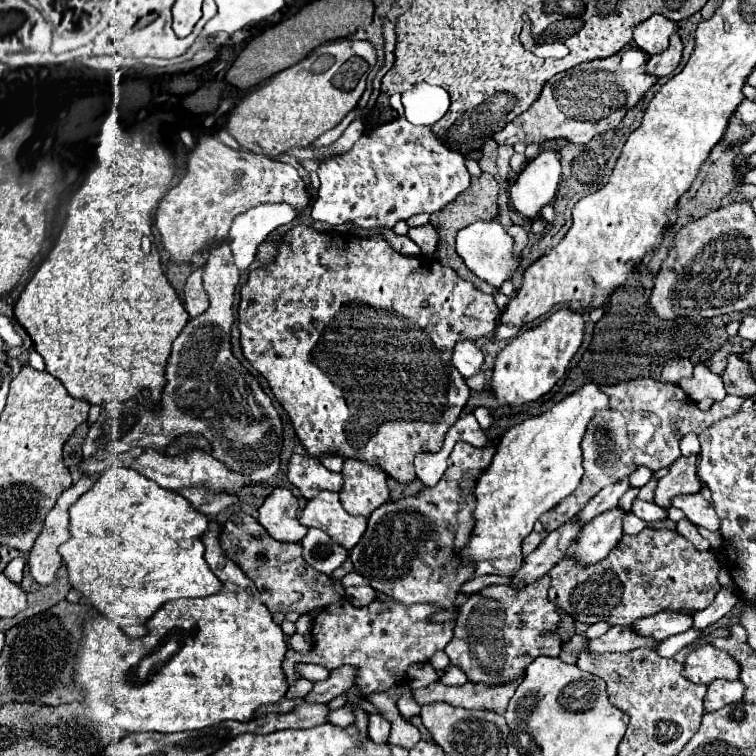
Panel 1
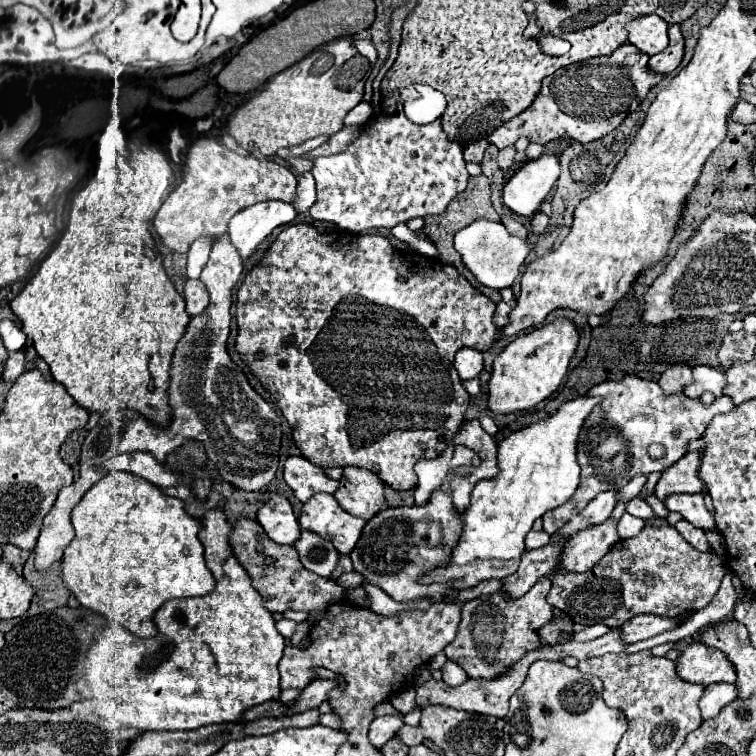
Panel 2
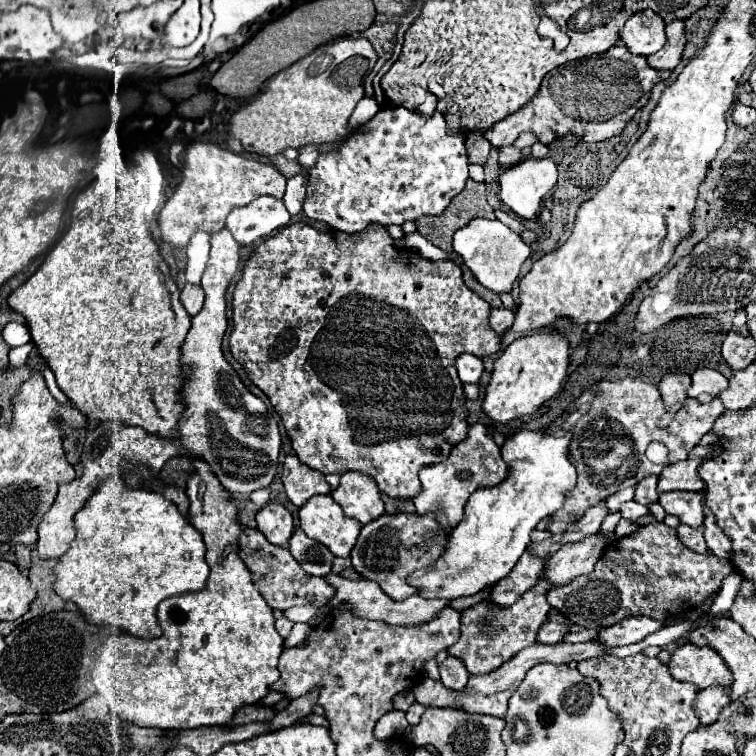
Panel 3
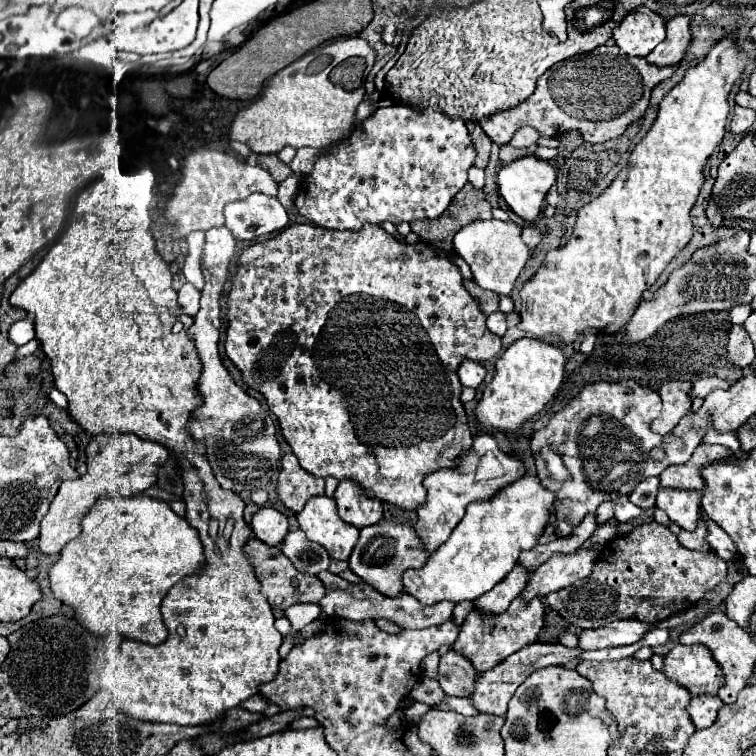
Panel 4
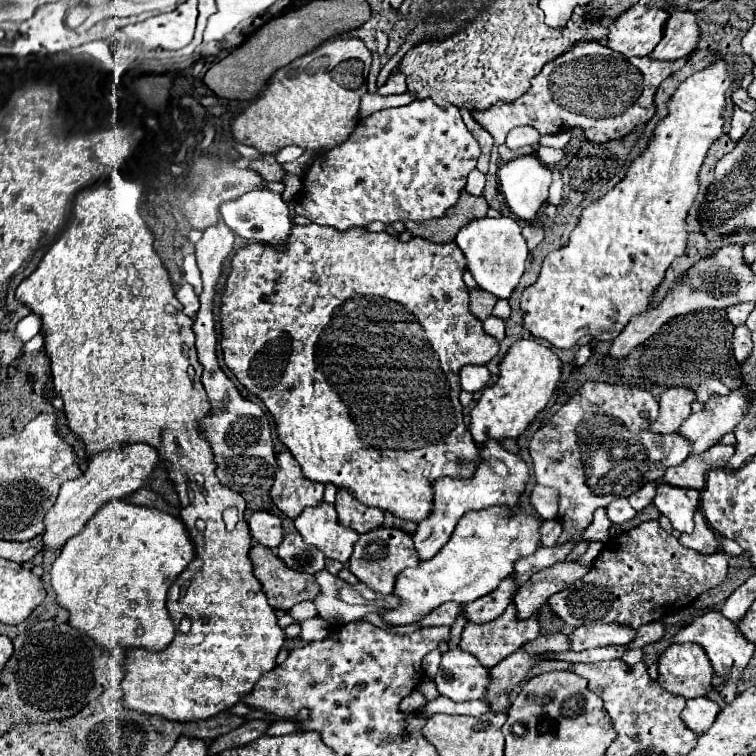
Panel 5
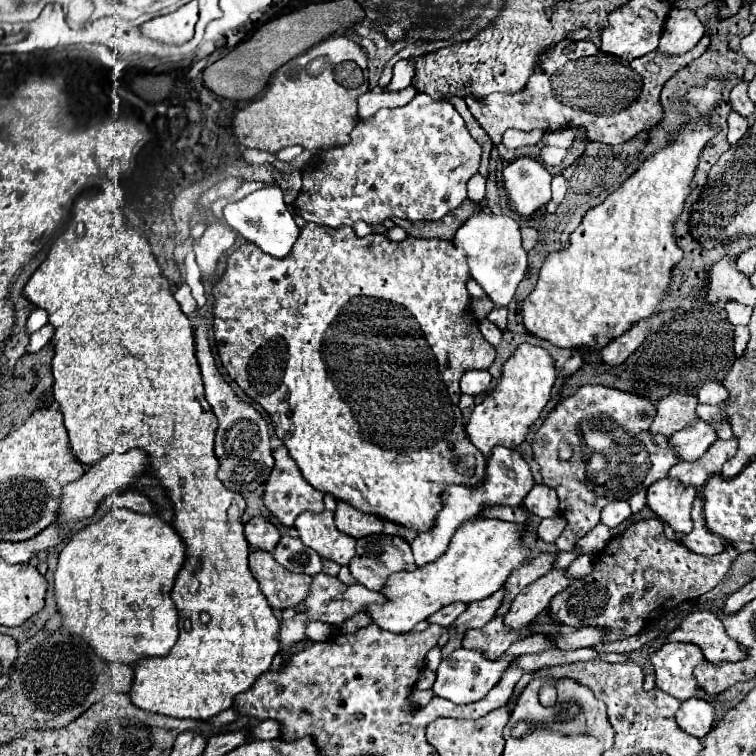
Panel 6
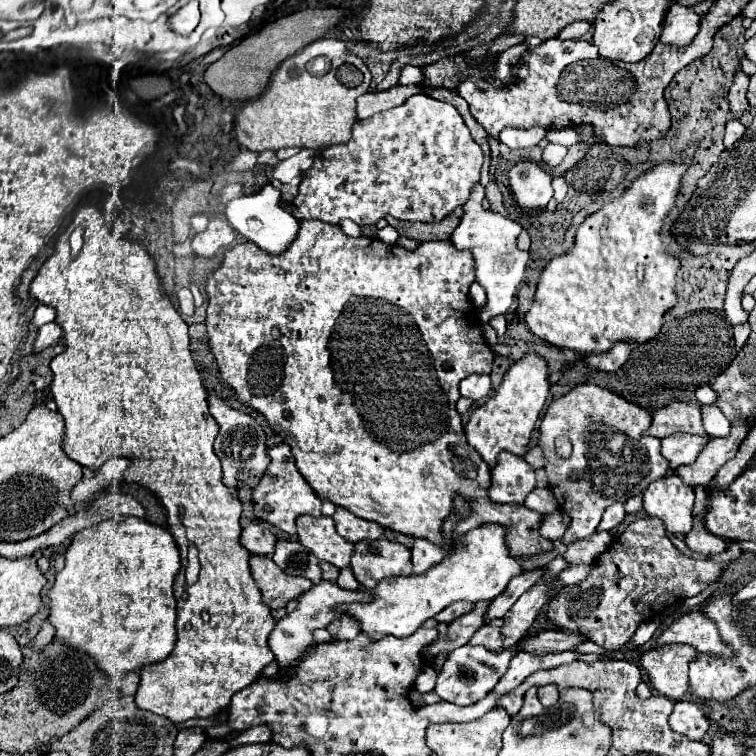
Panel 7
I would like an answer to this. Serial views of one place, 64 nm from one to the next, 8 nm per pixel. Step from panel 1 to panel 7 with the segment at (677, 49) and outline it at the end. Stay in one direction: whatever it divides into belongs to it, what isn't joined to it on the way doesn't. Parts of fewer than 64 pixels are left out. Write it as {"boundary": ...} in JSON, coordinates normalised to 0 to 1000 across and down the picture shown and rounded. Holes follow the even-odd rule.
{"boundary":[[[889,5],[878,21],[876,56],[889,56],[889,61],[905,61],[905,56],[915,56],[915,50],[926,40],[926,21],[902,5]]]}

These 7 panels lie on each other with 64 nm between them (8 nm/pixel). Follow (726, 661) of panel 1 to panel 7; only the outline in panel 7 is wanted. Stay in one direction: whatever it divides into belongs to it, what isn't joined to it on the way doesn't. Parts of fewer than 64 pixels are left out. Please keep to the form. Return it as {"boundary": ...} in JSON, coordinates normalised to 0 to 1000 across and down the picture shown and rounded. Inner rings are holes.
{"boundary":[[[868,854],[847,868],[847,884],[865,913],[902,926],[910,915],[910,878],[915,870],[921,870],[921,860],[913,854]]]}

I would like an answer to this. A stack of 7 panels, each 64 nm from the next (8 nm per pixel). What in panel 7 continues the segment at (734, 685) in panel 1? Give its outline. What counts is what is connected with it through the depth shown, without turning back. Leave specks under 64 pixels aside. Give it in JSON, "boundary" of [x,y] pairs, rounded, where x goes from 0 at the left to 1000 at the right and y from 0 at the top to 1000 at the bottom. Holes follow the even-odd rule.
{"boundary":[[[894,929],[892,939],[884,950],[884,958],[892,968],[913,976],[913,979],[929,979],[934,971],[939,955],[929,939],[929,934],[918,929]]]}

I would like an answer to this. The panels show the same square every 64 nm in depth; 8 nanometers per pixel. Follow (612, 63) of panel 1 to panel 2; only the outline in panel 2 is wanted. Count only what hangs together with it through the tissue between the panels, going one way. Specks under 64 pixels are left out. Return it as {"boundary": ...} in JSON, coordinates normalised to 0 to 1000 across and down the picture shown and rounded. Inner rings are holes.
{"boundary":[[[823,58],[807,74],[788,74],[762,82],[720,103],[709,132],[693,148],[646,177],[643,185],[659,196],[677,193],[688,180],[696,180],[701,188],[712,190],[725,190],[738,183],[757,183],[767,190],[778,190],[817,169],[876,103],[876,98],[857,90],[854,71],[847,71],[847,66],[836,58]]]}

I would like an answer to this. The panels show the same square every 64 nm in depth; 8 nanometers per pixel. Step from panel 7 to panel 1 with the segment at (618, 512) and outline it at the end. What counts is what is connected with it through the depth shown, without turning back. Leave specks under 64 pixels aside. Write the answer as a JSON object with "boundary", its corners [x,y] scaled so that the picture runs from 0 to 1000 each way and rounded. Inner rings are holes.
{"boundary":[[[839,661],[836,664],[836,672],[833,672],[836,680],[841,680],[844,685],[849,685],[852,690],[870,690],[870,688],[878,688],[881,685],[881,675],[873,672],[870,667],[860,667],[860,664],[849,664],[849,661]]]}

